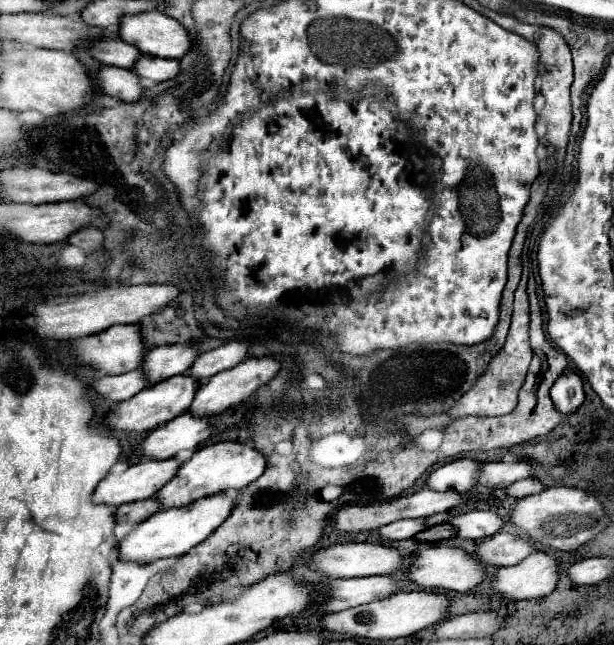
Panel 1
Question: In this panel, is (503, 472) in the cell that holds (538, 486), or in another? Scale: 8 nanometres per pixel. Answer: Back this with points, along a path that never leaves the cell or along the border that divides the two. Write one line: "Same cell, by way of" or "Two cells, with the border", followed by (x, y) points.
Two cells, with the border (506, 490), (507, 488), (510, 488), (510, 485), (513, 485), (518, 481), (523, 481), (534, 477)

